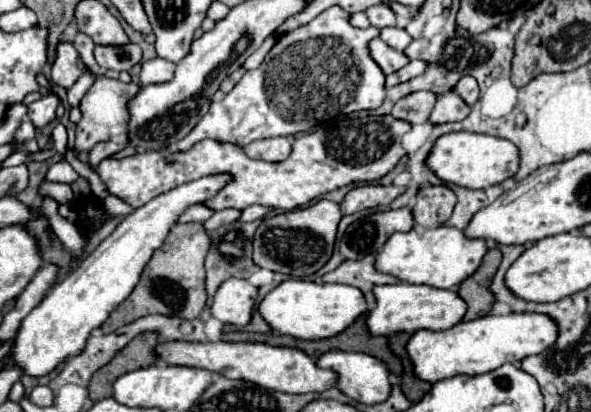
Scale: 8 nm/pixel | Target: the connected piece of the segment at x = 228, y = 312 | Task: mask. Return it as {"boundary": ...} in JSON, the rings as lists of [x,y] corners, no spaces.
{"boundary":[[[229,278],[221,288],[217,288],[213,304],[211,304],[211,316],[225,324],[243,326],[251,320],[251,312],[257,300],[257,288],[251,286],[243,278]]]}

